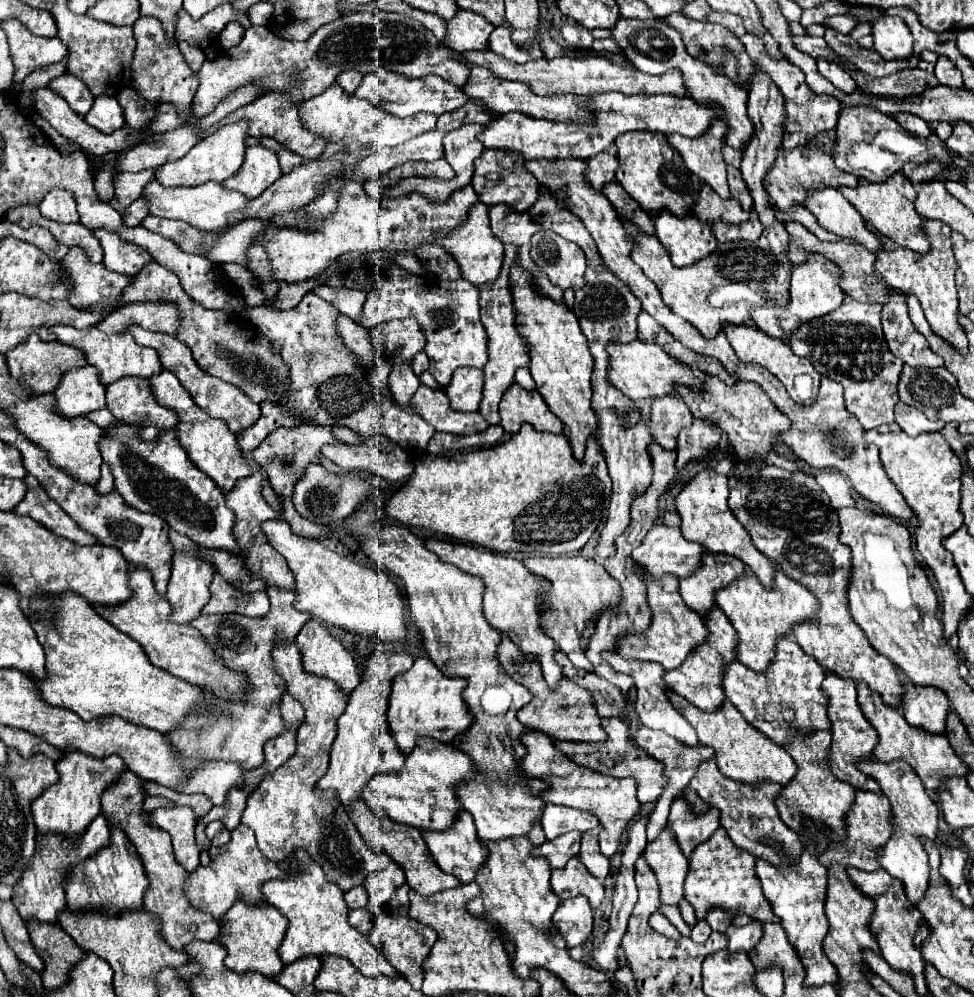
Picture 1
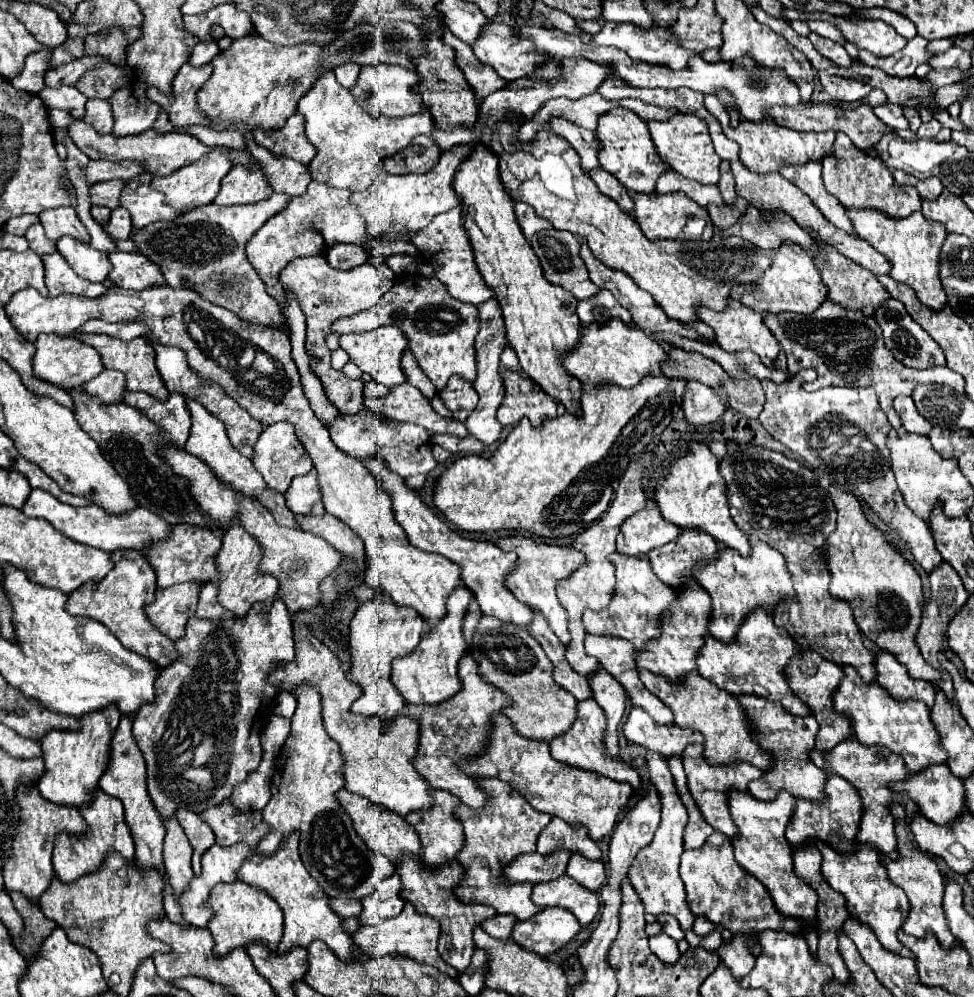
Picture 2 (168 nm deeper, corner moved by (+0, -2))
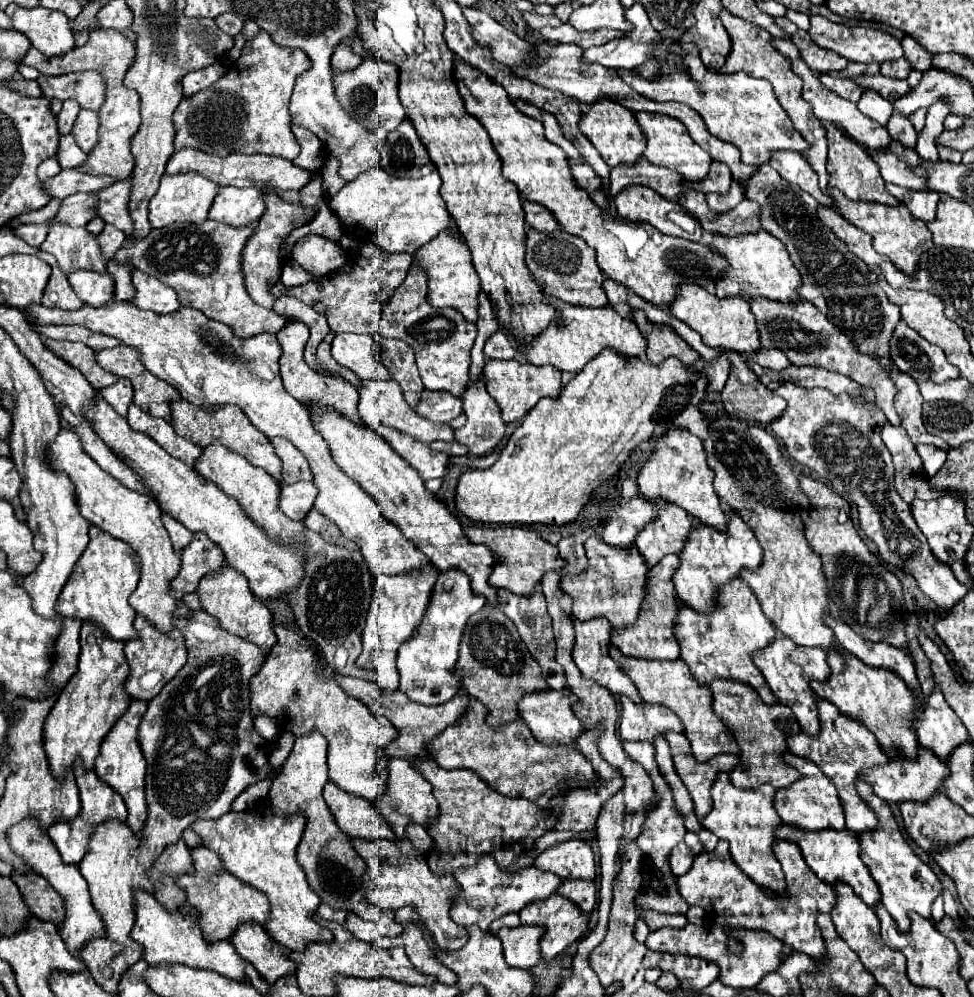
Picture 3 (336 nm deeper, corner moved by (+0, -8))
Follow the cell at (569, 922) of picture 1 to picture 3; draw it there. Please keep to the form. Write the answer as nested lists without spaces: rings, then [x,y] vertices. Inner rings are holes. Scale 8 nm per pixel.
[[[517,926],[517,928],[501,928],[497,936],[503,942],[505,962],[515,968],[533,968],[541,960],[541,938],[545,930],[543,926]]]

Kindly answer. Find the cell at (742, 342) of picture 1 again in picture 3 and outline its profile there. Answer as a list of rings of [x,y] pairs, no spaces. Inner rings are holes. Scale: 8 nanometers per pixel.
[[[683,284],[683,288],[679,288],[679,296],[675,298],[675,304],[671,304],[671,312],[681,322],[685,322],[695,332],[699,332],[703,342],[711,348],[727,348],[727,350],[735,350],[739,354],[749,354],[749,352],[761,350],[757,322],[751,312],[751,304],[745,298],[739,298],[739,296],[717,298],[715,294],[709,294],[701,286]]]

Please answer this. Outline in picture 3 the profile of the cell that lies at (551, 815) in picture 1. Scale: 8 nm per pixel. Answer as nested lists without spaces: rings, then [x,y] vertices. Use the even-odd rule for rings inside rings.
[[[567,840],[535,858],[535,866],[561,878],[595,878],[595,854],[583,840]]]

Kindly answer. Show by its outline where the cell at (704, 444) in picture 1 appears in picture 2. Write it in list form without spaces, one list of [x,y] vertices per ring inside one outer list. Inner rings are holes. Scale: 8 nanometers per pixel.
[[[689,380],[687,394],[683,400],[683,412],[687,422],[695,426],[715,424],[725,412],[725,396],[715,388]]]

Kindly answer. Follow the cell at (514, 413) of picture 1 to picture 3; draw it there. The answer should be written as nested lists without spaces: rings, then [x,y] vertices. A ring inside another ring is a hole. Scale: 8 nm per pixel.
[[[487,360],[483,366],[485,380],[487,380],[487,392],[495,398],[495,402],[501,408],[505,424],[521,420],[527,410],[531,410],[541,398],[559,398],[561,394],[561,372],[555,372],[555,368],[539,368],[533,364],[519,364],[517,360]]]

